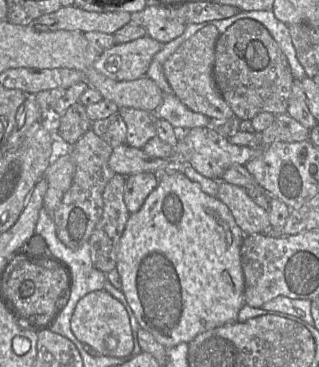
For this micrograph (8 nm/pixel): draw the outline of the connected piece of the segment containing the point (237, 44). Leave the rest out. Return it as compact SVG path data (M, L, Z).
M239 19L219 35L213 78L234 116L241 120L251 120L262 112L287 113L294 81L290 65L269 31L256 20Z

